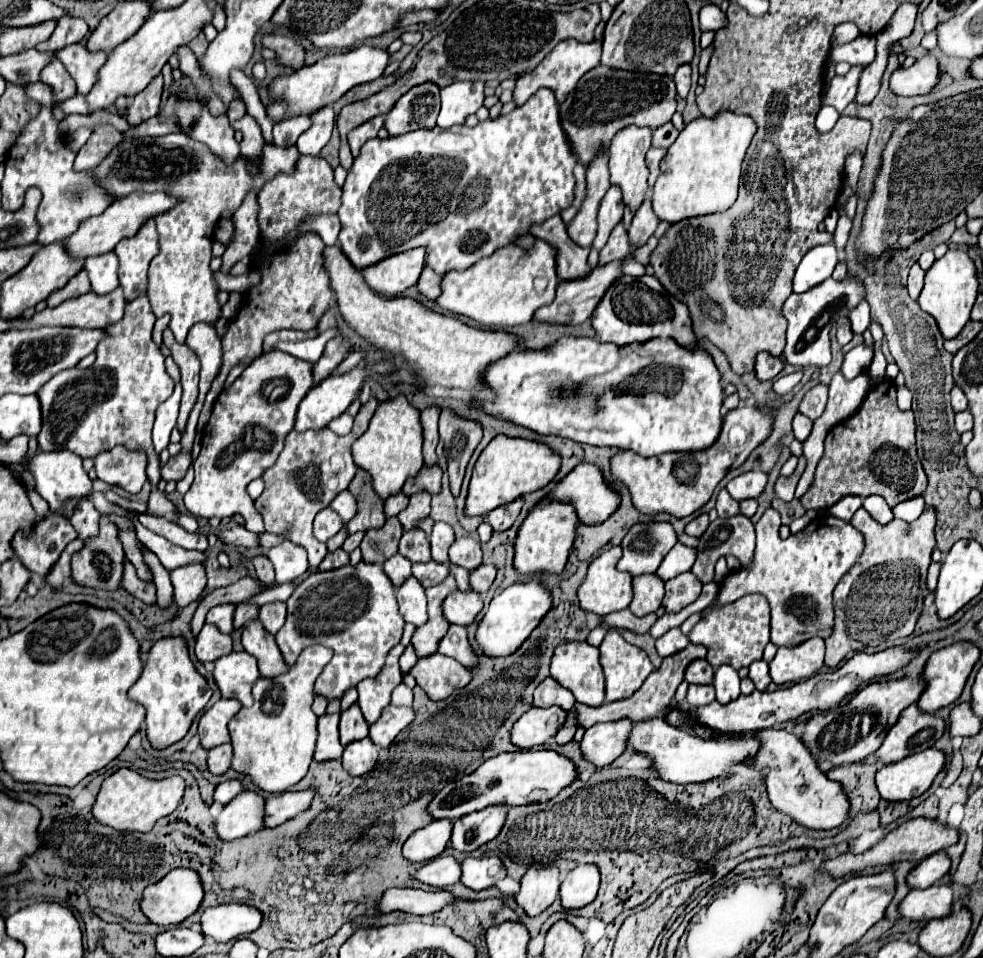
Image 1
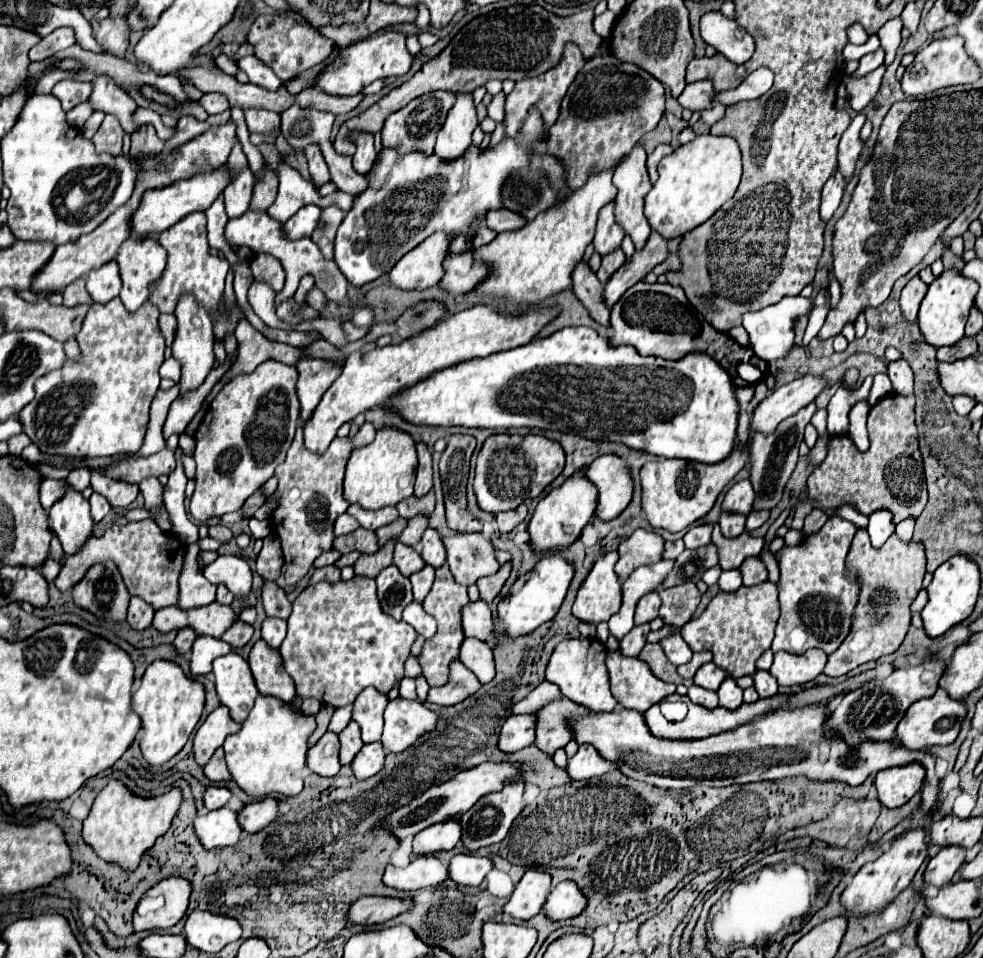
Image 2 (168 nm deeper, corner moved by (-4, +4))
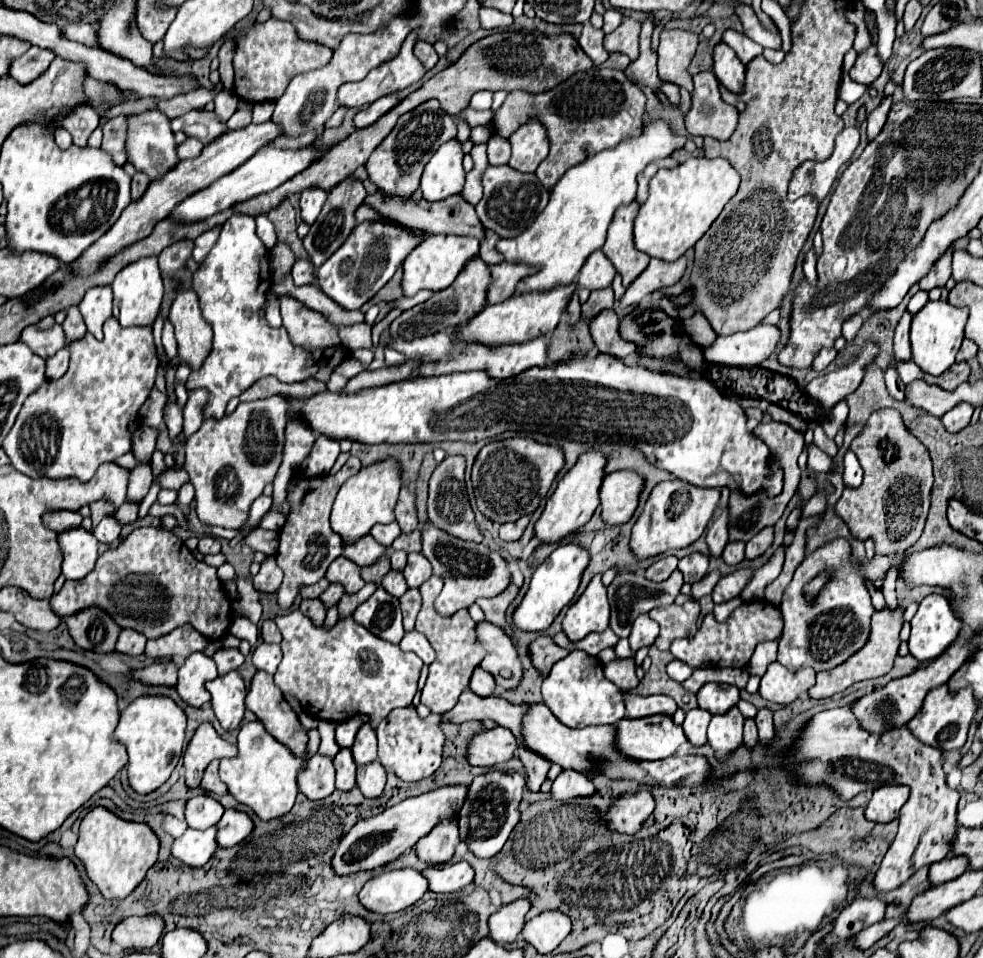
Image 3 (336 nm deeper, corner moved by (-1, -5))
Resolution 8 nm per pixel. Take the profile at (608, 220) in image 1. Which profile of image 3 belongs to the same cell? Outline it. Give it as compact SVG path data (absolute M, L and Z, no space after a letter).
M596 250L594 254L590 254L584 268L580 270L578 284L588 288L590 292L602 290L602 288L608 288L612 284L614 276L616 276L616 270L610 264L610 260L602 254L602 250Z

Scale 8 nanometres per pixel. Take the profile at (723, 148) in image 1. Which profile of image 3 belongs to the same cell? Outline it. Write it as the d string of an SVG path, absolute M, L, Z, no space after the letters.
M688 158L672 170L658 170L648 184L648 200L634 220L636 250L664 262L678 260L706 234L726 202L736 194L738 184L738 172L724 158Z

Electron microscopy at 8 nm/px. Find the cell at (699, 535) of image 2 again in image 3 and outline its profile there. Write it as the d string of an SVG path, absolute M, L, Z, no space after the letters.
M692 554L692 556L686 556L686 558L682 558L680 560L680 564L678 564L678 570L682 572L682 576L684 576L684 582L688 582L688 584L694 584L694 582L698 582L698 580L702 580L702 576L706 574L706 570L708 570L708 556L706 554Z

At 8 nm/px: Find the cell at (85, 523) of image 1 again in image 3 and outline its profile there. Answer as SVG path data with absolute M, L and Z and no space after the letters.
M108 498L92 502L92 504L90 504L90 510L92 510L92 526L98 526L104 516L110 516L110 514L116 512L114 504L112 504Z

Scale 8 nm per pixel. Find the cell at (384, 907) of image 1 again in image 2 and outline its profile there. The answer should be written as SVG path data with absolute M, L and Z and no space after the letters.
M361 897L349 909L349 925L375 925L393 919L399 913L405 913L415 907L413 897L395 899L395 897Z

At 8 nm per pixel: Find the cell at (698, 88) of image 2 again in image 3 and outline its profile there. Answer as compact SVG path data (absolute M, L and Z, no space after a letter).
M696 74L692 90L692 110L686 114L688 134L728 140L736 124L738 110L720 98L720 86L714 74Z

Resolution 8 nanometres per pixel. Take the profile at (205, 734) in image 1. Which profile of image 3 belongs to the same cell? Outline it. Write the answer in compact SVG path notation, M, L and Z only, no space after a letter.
M202 724L192 740L188 742L188 748L184 752L184 778L186 778L186 786L188 788L198 788L202 774L206 770L206 766L212 760L222 760L222 758L234 758L238 754L236 746L222 740L216 730L212 728L212 724Z

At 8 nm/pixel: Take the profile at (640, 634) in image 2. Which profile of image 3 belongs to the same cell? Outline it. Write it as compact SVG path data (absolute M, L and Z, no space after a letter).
M614 660L614 662L606 664L604 676L606 676L608 680L612 680L618 688L628 690L628 692L638 686L634 660Z

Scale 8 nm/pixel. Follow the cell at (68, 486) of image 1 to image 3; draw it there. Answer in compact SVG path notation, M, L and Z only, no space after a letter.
M84 528L58 534L58 542L64 550L62 574L66 580L82 580L94 570L98 560L98 540Z

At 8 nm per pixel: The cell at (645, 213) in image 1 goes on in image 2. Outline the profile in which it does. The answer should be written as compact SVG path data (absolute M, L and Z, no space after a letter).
M651 231L645 247L641 251L635 251L633 257L629 257L619 271L613 273L613 279L603 285L605 305L611 307L619 301L619 297L637 281L641 281L657 263L661 263L667 257L667 241L657 235L657 231Z

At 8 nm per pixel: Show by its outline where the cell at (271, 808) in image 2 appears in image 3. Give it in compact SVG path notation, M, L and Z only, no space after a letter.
M226 810L218 822L218 836L216 836L218 846L230 848L230 846L242 842L250 834L252 828L254 828L254 824L248 818L248 814L238 812L238 810Z

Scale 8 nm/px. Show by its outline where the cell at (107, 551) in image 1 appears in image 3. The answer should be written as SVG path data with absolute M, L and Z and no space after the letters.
M86 608L76 616L64 618L68 632L78 648L92 652L112 652L120 634L114 620L100 608Z

